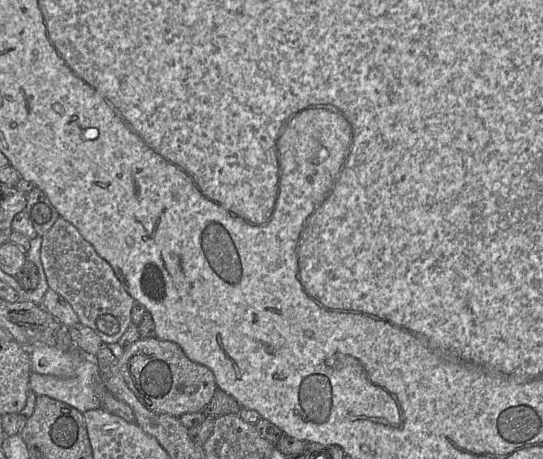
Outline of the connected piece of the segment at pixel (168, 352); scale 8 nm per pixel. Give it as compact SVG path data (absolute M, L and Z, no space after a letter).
M139 338L118 358L119 370L136 397L151 411L176 417L202 411L212 399L217 384L213 372L191 361L181 347L168 340Z

